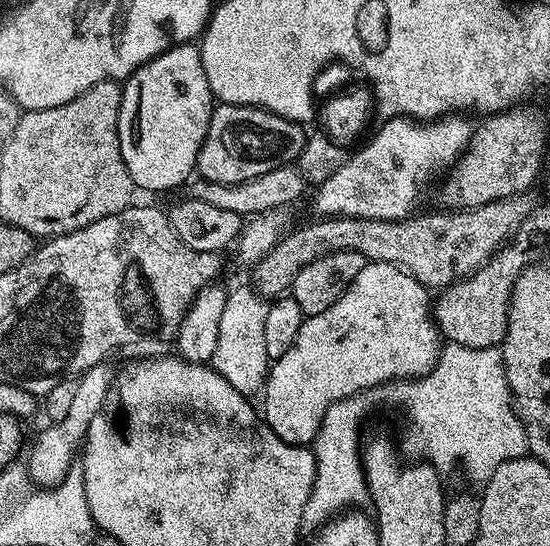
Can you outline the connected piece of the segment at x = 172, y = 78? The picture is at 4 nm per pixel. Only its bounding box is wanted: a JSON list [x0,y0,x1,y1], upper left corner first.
[119,44,215,190]

